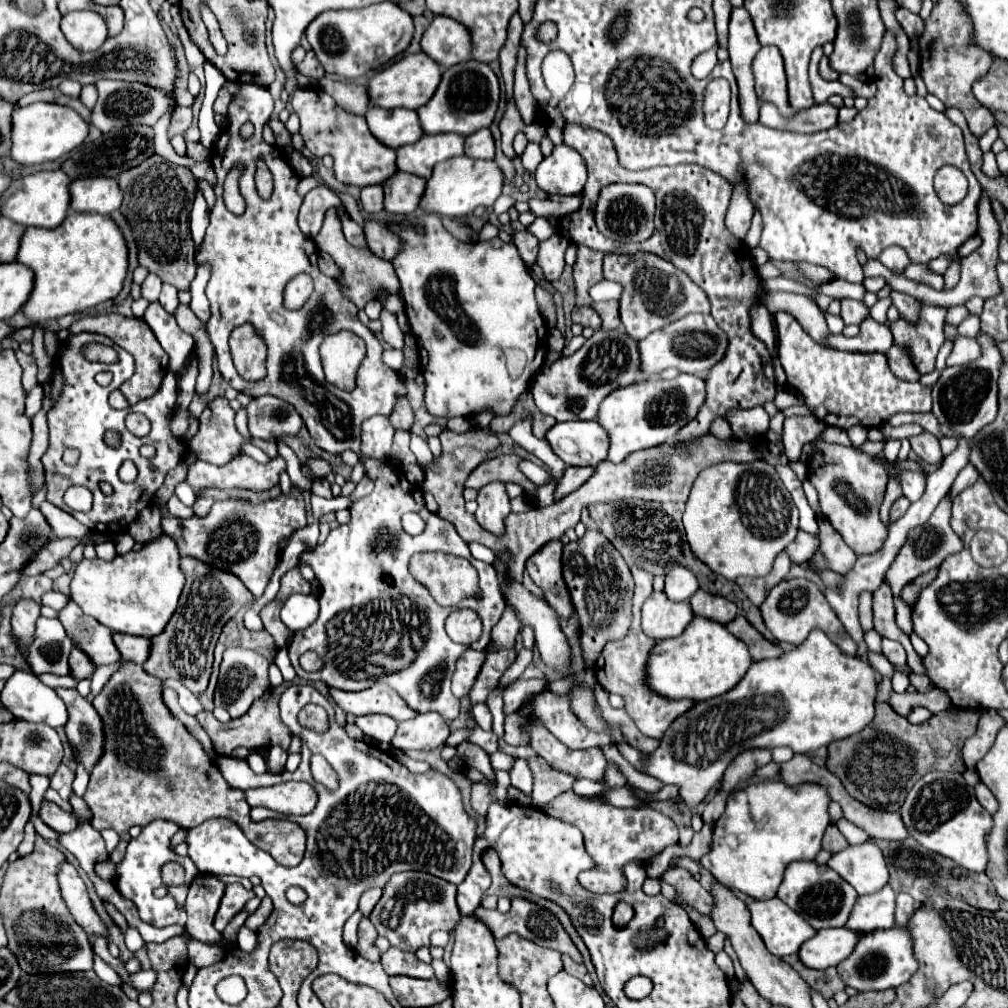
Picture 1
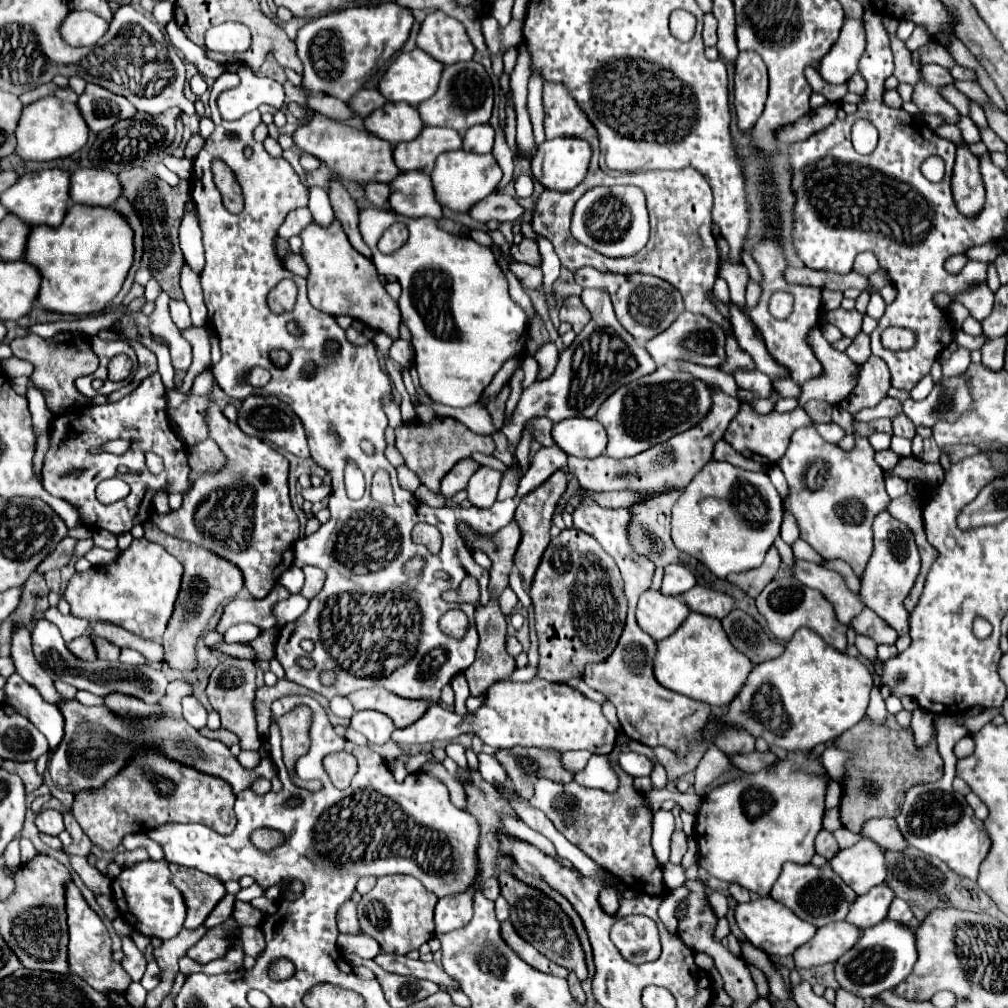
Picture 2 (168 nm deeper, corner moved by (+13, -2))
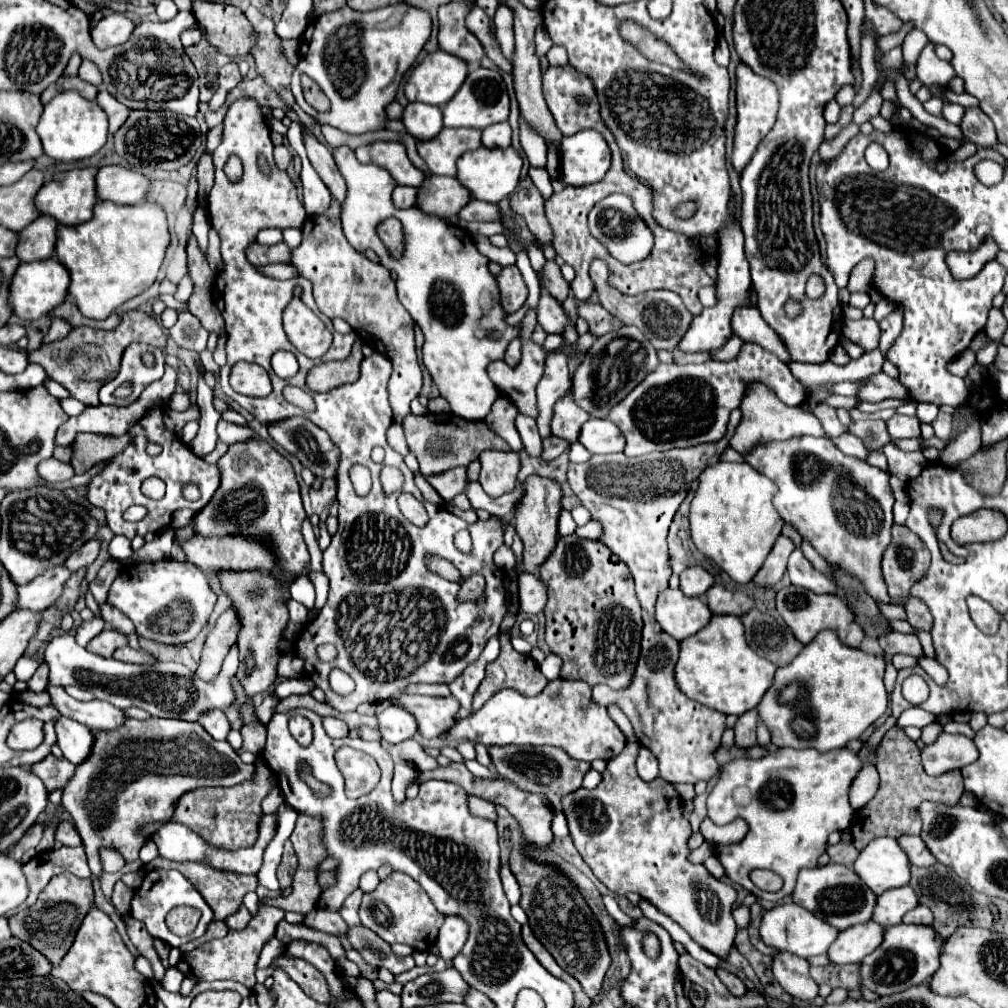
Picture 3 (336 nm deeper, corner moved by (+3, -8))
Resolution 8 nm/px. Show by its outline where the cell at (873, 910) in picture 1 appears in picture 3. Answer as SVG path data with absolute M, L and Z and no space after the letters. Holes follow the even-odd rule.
M909 885L889 889L889 891L885 891L883 895L877 897L875 911L873 911L873 921L879 923L881 927L899 925L903 915L907 911L911 911L915 905L917 905L917 895Z

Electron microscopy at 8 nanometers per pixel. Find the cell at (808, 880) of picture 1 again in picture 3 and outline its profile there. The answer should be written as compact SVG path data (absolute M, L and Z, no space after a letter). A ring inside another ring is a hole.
M837 863L799 871L797 885L795 885L795 891L791 897L793 897L793 903L805 907L815 917L833 925L839 931L847 929L849 925L867 923L871 919L873 905L875 905L873 891L869 891L869 887L865 887L865 883L853 873L853 869L849 869L845 865L837 865Z

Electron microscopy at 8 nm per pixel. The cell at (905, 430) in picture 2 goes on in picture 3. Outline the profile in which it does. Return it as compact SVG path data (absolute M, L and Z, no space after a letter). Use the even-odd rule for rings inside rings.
M893 415L887 421L887 431L891 435L891 439L907 439L907 437L921 437L919 431L919 419L917 417L903 417L903 415Z

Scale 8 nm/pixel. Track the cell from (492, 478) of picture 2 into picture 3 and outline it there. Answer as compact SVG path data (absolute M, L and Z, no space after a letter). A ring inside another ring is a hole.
M483 451L479 483L489 497L501 497L515 489L519 473L519 455L515 451Z

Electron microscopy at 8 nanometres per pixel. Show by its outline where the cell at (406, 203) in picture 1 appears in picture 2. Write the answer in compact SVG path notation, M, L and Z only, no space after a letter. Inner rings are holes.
M417 171L401 173L391 183L389 207L405 217L443 217L443 209L433 193L431 177Z

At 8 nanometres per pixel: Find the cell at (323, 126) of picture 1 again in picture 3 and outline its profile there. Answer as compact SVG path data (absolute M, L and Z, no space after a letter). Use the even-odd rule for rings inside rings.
M377 141L371 145L363 145L355 149L355 155L361 163L373 163L377 167L385 167L397 185L419 187L425 179L423 171L419 171L407 157L407 151L401 143L395 141Z

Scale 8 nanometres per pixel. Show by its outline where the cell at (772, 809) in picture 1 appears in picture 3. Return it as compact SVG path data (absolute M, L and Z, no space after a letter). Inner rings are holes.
M845 747L827 751L827 753L821 753L817 749L779 749L779 751L771 751L763 759L735 761L735 763L727 763L727 767L721 767L721 779L717 781L715 789L711 791L707 799L707 815L715 825L727 825L727 823L733 823L735 819L743 819L749 825L749 831L743 841L731 843L731 845L715 845L715 857L723 865L725 875L733 883L743 885L753 895L763 897L767 901L781 901L783 897L791 895L797 873L805 867L813 869L819 857L825 853L829 833L849 827L853 807L849 805L847 793L859 769L861 769L861 761L857 753ZM753 869L769 869L777 873L783 879L783 883L787 879L787 889L781 887L775 893L757 889L749 879L749 873Z

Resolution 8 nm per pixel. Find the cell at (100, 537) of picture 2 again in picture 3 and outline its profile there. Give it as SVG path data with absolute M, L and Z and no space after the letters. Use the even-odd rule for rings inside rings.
M115 535L115 537L111 539L111 543L109 543L109 555L111 555L113 559L123 561L123 559L131 557L131 553L133 553L133 549L131 549L131 541L127 541L127 537Z

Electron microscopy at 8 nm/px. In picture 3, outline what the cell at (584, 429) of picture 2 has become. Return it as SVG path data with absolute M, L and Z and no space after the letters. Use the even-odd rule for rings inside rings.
M589 419L579 433L579 443L591 455L619 453L625 447L623 433L609 419Z

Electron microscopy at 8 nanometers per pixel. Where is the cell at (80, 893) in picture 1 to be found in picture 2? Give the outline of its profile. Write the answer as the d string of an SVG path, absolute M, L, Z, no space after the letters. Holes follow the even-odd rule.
M67 883L65 897L67 897L67 925L69 925L69 945L67 945L69 971L75 973L77 977L81 977L85 983L89 983L99 993L111 993L113 991L113 993L125 995L125 991L131 983L131 977L125 973L121 963L113 961L111 937L109 937L109 931L103 925L101 917L87 905L81 891L73 883Z

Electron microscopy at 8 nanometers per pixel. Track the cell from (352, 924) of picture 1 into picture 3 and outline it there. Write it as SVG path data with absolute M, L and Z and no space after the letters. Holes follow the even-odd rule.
M371 870L363 874L359 883L359 887L363 892L366 893L373 891L378 884L379 878L377 875L377 871Z

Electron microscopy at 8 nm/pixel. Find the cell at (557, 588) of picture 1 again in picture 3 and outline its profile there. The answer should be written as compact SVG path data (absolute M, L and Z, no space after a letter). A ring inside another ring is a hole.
M539 475L529 477L523 483L523 489L525 489L525 497L521 499L521 503L517 505L517 511L515 511L515 529L517 529L517 535L523 541L523 547L525 547L525 551L523 551L523 571L537 573L541 563L545 563L545 559L551 555L551 551L557 545L557 537L559 537L557 527L559 527L563 491L561 491L561 485L557 481L545 479L545 477L539 477Z

